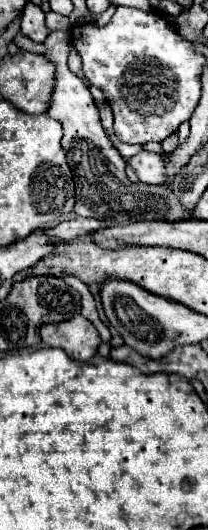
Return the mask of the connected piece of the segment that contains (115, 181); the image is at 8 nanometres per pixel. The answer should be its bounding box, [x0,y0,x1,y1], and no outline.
[45,30,183,222]

